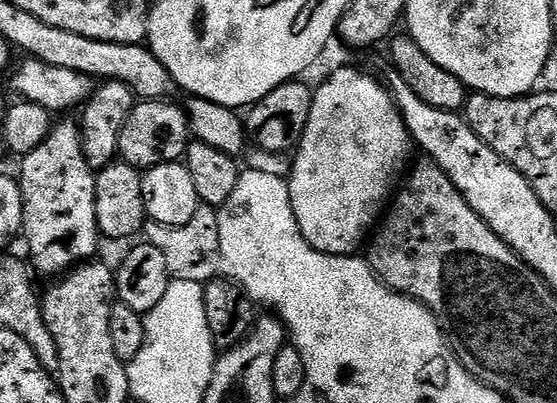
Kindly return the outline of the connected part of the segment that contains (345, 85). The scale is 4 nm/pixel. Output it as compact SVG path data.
M336 70L320 87L317 85L312 96L310 120L306 124L306 132L302 136L300 145L297 146L294 151L294 157L296 157L296 159L292 162L292 178L289 177L287 179L288 191L290 192L290 204L294 208L294 216L298 220L298 228L302 228L302 236L304 239L311 244L315 250L323 254L355 255L357 251L359 251L356 249L358 249L360 245L362 245L361 247L365 245L370 231L381 221L382 210L380 214L379 202L382 201L388 193L391 195L393 191L397 189L398 181L396 182L396 177L398 177L400 173L403 175L405 171L409 169L408 146L411 147L412 145L413 141L410 135L408 135L404 117L401 116L395 100L392 99L391 90L388 89L387 85L385 85L381 79L379 82L378 79L371 78L370 75L363 74L360 70Z

